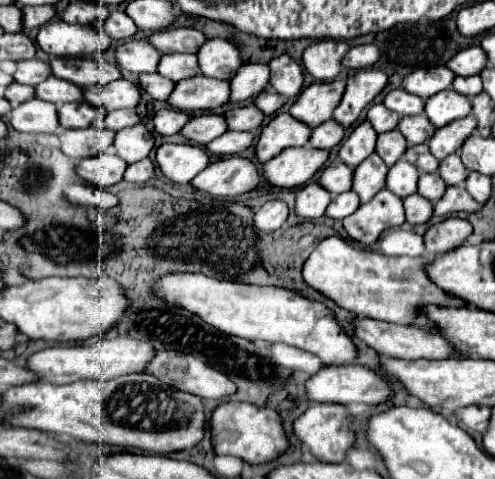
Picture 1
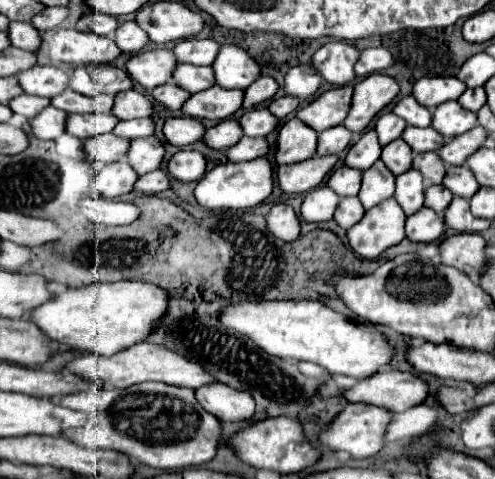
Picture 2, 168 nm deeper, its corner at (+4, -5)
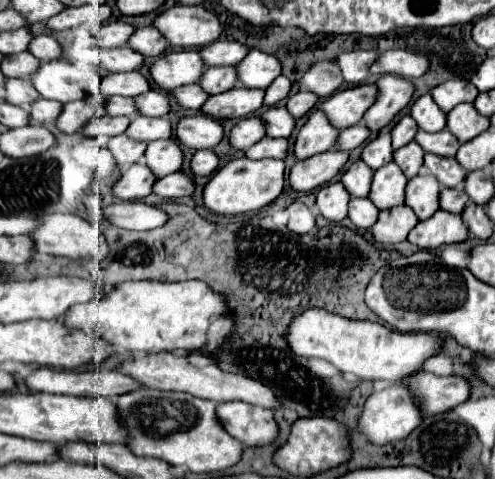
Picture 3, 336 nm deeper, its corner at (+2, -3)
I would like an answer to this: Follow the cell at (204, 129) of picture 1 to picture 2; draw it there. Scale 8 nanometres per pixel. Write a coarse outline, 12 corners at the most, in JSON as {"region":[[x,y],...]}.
{"region":[[226,118],[208,128],[204,144],[226,150],[242,138],[234,118]]}

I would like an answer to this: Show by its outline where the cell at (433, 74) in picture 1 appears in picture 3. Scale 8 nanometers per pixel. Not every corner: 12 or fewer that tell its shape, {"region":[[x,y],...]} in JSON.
{"region":[[454,78],[430,94],[444,112],[478,96],[472,82]]}

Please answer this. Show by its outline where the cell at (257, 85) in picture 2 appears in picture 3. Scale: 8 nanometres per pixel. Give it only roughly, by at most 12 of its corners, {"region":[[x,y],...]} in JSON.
{"region":[[280,76],[268,86],[264,104],[276,106],[286,100],[292,82]]}

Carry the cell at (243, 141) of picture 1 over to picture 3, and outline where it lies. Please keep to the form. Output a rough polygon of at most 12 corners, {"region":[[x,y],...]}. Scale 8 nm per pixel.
{"region":[[262,138],[246,150],[252,160],[286,158],[288,140]]}

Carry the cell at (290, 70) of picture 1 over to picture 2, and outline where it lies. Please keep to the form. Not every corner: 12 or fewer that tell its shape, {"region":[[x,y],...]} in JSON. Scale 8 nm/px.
{"region":[[312,66],[286,72],[282,90],[304,100],[320,88]]}

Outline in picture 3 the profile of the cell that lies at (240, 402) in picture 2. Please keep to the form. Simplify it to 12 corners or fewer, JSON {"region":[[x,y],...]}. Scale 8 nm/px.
{"region":[[246,402],[216,406],[222,426],[244,446],[278,438],[272,410]]}

